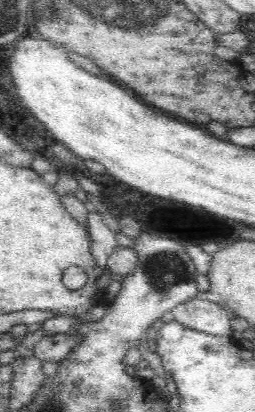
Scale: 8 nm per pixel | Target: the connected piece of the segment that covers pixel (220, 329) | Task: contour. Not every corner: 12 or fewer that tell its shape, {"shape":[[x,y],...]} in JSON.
{"shape":[[197,297],[172,310],[173,320],[213,336],[231,336],[225,306]]}

